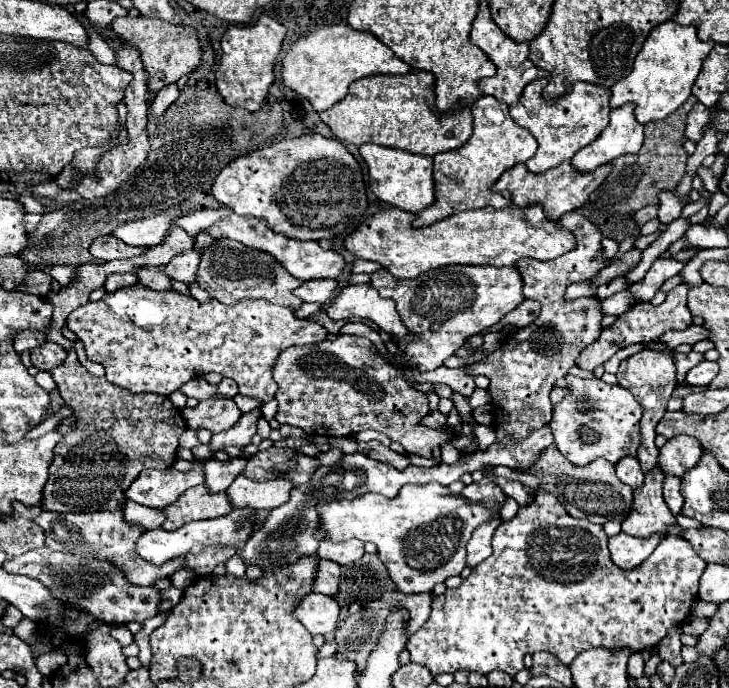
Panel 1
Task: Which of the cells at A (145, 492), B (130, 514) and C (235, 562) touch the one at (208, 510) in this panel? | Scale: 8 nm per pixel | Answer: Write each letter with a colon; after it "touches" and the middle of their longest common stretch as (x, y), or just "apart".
A: touches (181, 494)
B: touches (162, 519)
C: apart

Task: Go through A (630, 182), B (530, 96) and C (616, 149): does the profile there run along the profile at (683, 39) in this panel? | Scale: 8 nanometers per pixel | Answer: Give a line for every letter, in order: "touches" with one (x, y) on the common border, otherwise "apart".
A: touches (669, 114)
B: touches (608, 99)
C: touches (633, 112)

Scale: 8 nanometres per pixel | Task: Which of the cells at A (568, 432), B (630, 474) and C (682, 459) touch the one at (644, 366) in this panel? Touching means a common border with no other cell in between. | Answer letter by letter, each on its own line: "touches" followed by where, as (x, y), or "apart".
A: touches (641, 413)
B: touches (640, 465)
C: touches (658, 457)

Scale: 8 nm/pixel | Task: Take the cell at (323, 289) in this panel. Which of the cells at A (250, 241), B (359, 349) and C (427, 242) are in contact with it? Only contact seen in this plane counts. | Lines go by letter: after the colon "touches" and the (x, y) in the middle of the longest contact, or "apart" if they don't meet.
A: touches (319, 278)
B: apart
C: apart

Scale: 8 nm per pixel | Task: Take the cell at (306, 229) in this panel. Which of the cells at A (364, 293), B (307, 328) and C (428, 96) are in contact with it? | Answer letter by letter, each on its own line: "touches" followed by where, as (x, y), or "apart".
A: apart
B: apart
C: touches (339, 140)

